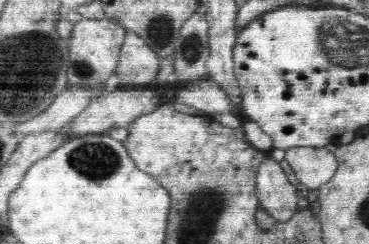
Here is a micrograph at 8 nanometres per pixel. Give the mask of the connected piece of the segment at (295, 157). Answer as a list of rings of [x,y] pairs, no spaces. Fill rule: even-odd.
[[[292,147],[285,150],[285,160],[298,178],[310,189],[319,189],[331,182],[338,169],[335,154],[325,147]]]

